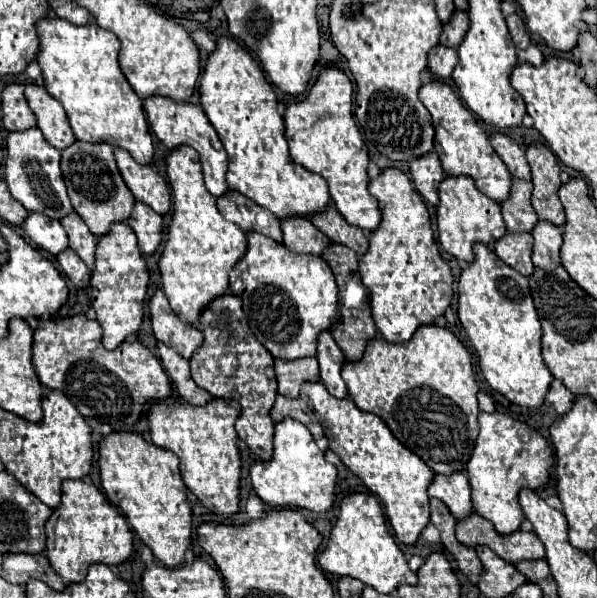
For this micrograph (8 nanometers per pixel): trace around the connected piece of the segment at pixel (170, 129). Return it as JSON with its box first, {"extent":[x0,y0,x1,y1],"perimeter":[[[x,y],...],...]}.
{"extent":[144,96,228,198],"perimeter":[[[162,96],[146,98],[144,100],[144,110],[146,110],[148,122],[150,122],[154,134],[158,136],[158,140],[168,150],[174,150],[174,148],[186,144],[186,146],[192,146],[200,154],[200,162],[202,162],[202,168],[204,168],[204,182],[206,182],[208,192],[216,198],[224,196],[228,192],[228,184],[226,184],[228,154],[226,154],[214,126],[206,118],[204,110],[200,106],[194,106],[194,104],[188,104],[188,102],[170,102],[170,98],[162,98]]]}

